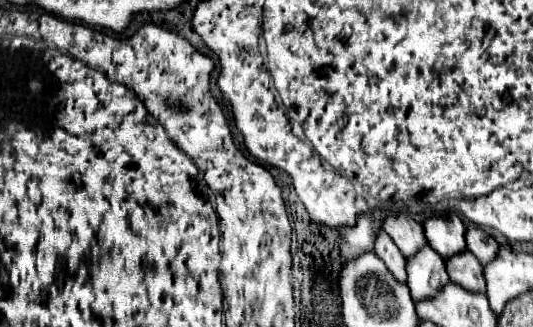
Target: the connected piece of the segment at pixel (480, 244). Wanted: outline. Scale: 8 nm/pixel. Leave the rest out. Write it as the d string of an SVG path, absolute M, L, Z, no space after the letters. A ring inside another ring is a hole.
M467 227L465 231L465 239L467 239L467 251L471 251L479 263L489 263L491 259L495 259L497 251L499 251L499 243L491 237L485 235L485 231L477 229L477 227Z

